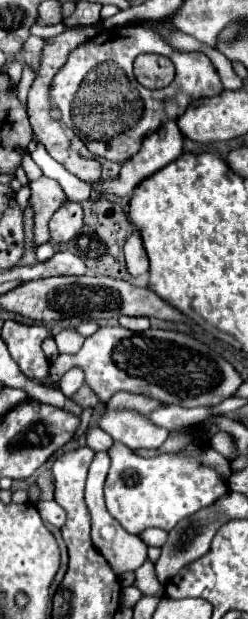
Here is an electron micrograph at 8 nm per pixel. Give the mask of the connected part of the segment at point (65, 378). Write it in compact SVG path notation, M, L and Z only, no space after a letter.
M77 368L75 370L69 370L59 380L59 386L61 386L61 390L63 390L65 396L73 396L81 388L81 384L83 384L83 374Z

